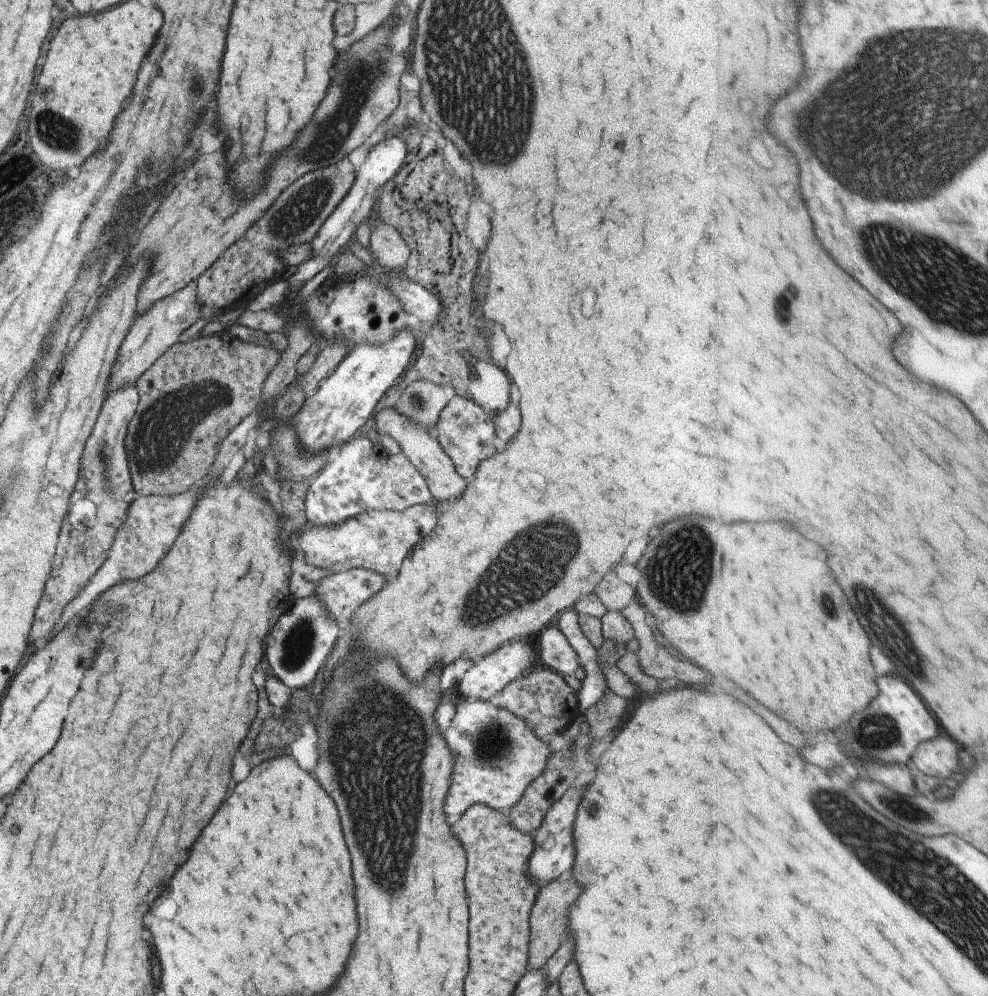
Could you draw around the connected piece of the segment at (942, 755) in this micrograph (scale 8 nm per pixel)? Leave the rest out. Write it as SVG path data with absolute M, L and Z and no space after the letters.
M937 736L917 746L911 762L921 773L925 772L927 776L947 780L953 778L953 774L961 772L959 752L961 746L951 736L943 736L943 738Z

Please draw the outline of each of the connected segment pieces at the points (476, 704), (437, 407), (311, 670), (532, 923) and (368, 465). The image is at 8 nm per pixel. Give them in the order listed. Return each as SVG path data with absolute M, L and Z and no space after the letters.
M459 699L456 705L455 716L451 720L451 725L441 736L445 736L445 744L449 744L449 750L455 756L453 772L451 772L451 788L447 792L443 812L445 812L445 822L451 824L453 820L459 818L463 810L467 810L471 804L483 804L488 808L506 812L521 800L525 790L541 772L545 770L545 764L551 756L548 749L548 739L537 738L531 728L527 728L525 720L519 720L513 716L509 710L493 706L490 701Z
M415 380L404 388L391 408L395 408L397 414L405 416L409 422L417 424L417 428L430 432L447 402L441 386L427 380Z
M315 594L306 598L294 598L267 634L263 650L265 660L273 676L285 684L291 693L309 688L340 633L342 631L333 622L333 618L329 618L325 606Z
M570 871L565 872L560 878L555 878L539 887L536 900L531 908L531 914L529 914L529 930L531 932L529 932L529 942L527 944L526 971L537 970L537 968L544 966L563 940L565 922L567 922L565 910L579 896L579 888L573 884L571 876L573 874Z
M356 433L343 446L336 448L315 478L310 480L305 498L305 516L307 524L313 528L337 528L337 524L345 524L345 520L363 512L402 512L409 506L432 502L425 480L402 453L391 454Z

